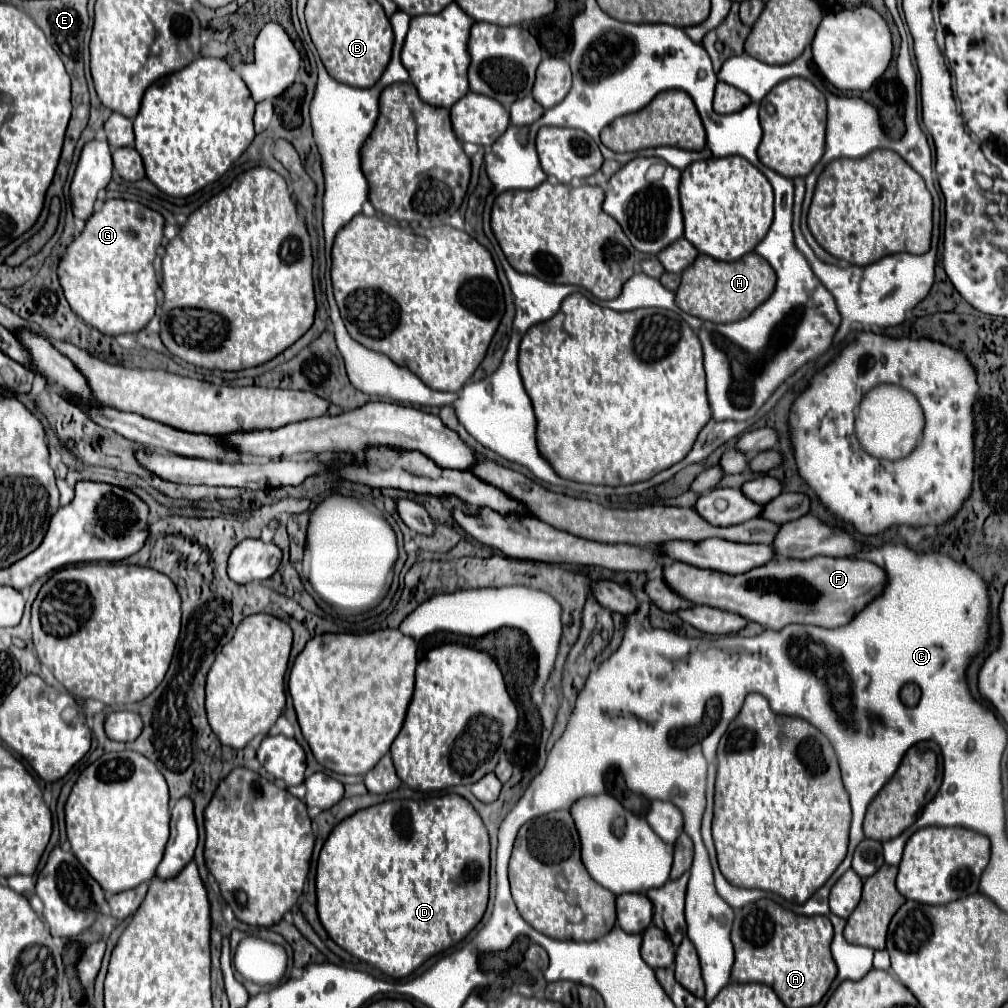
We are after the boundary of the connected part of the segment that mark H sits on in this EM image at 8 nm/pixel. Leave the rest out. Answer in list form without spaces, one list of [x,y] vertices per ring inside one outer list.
[[[755,252],[745,254],[735,262],[721,262],[711,256],[699,254],[691,266],[681,274],[679,290],[675,292],[677,306],[701,320],[715,324],[727,324],[747,318],[761,302],[765,302],[775,288],[773,268]]]

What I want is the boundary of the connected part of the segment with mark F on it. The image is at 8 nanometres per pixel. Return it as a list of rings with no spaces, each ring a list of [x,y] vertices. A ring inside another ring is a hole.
[[[815,556],[811,560],[771,560],[745,574],[731,576],[715,570],[701,570],[685,562],[663,566],[663,580],[681,598],[693,604],[707,604],[735,612],[761,626],[781,630],[787,624],[815,624],[837,628],[861,612],[885,586],[885,572],[867,560]]]

